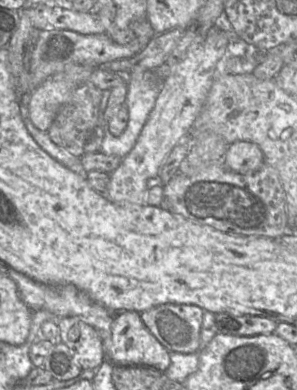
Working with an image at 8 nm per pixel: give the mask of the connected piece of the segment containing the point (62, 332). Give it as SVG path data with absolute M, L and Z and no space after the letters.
M78 317L57 318L58 341L64 343L83 370L96 369L106 359L98 332Z

